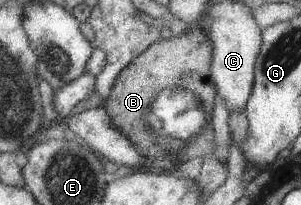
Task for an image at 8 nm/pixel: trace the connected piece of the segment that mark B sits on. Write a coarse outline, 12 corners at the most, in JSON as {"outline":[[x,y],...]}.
{"outline":[[160,38],[115,76],[111,123],[166,172],[159,144],[215,149],[210,41]]}

